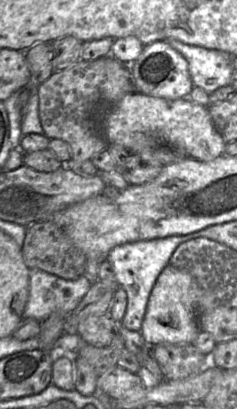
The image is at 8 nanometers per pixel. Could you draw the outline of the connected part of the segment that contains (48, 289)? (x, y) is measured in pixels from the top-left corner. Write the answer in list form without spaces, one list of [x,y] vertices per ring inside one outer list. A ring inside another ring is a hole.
[[[37,268],[29,269],[29,294],[23,318],[42,322],[54,312],[68,315],[77,307],[91,285],[85,275],[75,280],[66,280]]]

